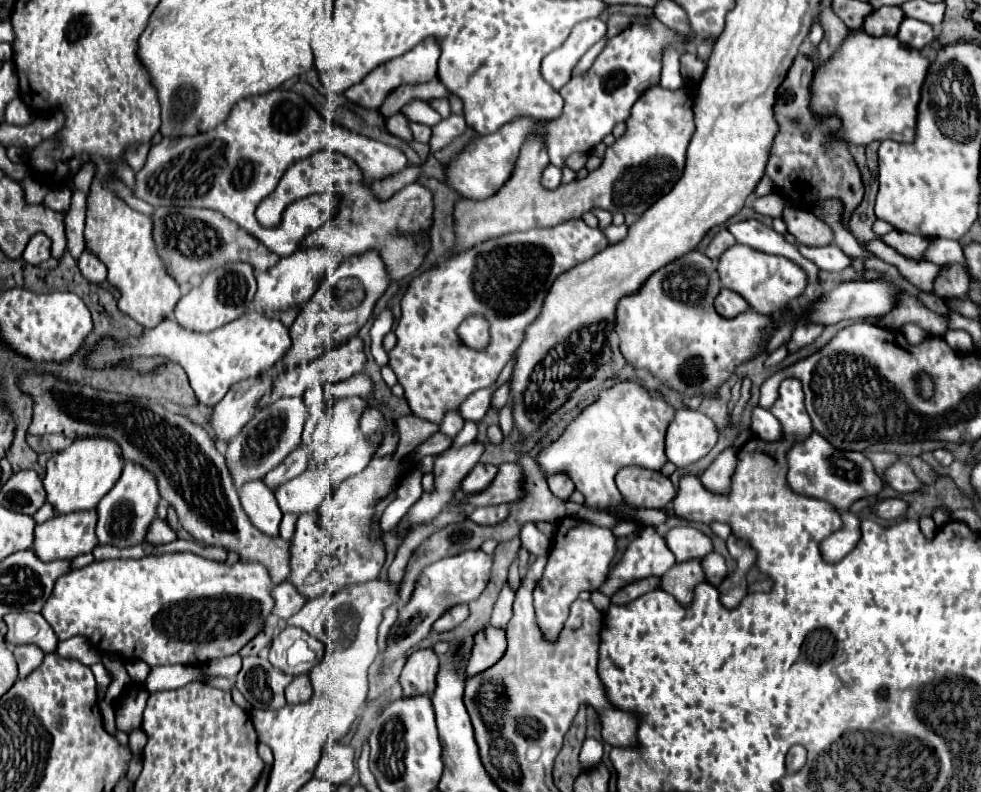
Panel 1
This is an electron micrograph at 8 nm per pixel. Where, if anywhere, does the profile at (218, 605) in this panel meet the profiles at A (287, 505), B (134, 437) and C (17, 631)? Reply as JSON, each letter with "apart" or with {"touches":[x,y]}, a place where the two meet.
{"A":"apart","B":{"touches":[262,565]},"C":{"touches":[50,626]}}

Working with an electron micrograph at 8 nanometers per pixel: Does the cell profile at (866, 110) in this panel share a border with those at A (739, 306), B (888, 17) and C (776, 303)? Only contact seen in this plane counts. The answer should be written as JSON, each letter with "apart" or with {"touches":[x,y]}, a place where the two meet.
{"A":"apart","B":{"touches":[876,36]},"C":"apart"}

